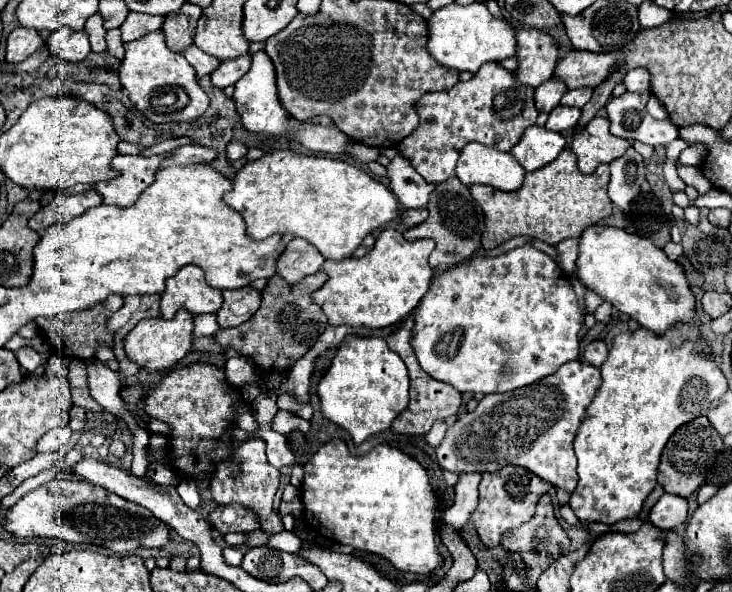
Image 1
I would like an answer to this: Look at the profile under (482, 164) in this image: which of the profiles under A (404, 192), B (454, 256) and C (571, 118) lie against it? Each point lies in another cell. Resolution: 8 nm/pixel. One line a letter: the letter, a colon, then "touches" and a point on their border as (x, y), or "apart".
A: apart
B: touches (461, 181)
C: apart

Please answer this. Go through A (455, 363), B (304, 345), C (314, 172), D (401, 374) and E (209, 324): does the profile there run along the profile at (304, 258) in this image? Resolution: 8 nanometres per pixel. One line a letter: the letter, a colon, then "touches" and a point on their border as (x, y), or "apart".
A: apart
B: touches (299, 279)
C: touches (312, 245)
D: apart
E: apart

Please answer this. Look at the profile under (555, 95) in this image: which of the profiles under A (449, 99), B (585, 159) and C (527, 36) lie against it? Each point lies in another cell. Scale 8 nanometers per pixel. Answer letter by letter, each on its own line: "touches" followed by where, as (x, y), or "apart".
A: touches (534, 101)
B: apart
C: touches (544, 82)

